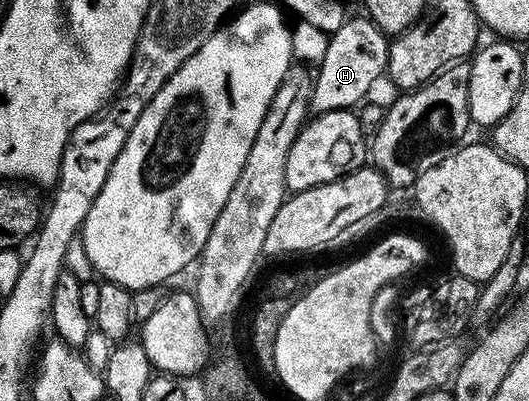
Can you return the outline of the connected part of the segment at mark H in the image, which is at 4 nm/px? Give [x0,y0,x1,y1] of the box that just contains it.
[309,16,390,114]

